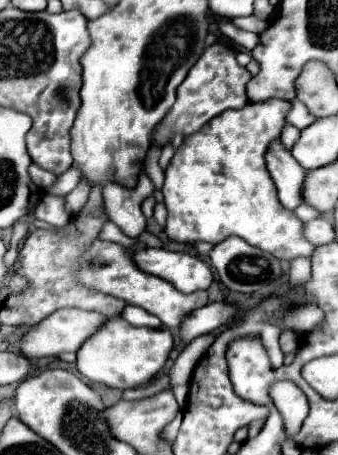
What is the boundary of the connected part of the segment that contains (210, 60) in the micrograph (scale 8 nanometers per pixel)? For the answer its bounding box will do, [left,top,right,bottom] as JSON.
[155,42,251,146]

